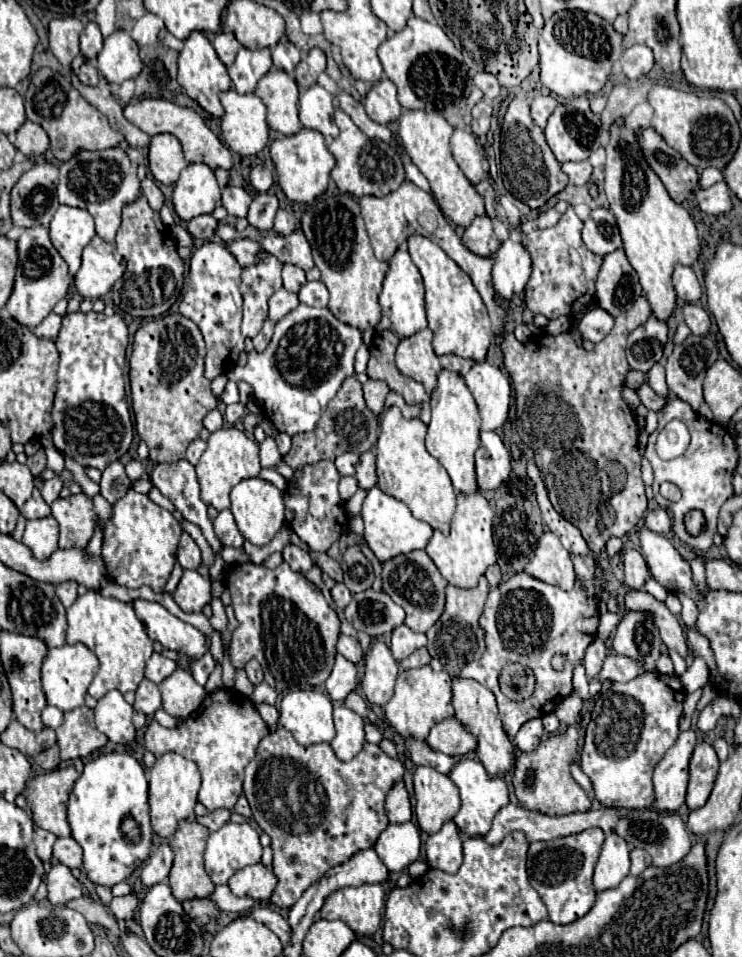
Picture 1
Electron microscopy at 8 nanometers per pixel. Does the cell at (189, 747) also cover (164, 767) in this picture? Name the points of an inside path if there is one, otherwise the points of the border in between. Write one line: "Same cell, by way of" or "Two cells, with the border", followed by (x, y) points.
Two cells, with the border (156, 758), (160, 758), (167, 752), (177, 752), (177, 754), (181, 754), (181, 756), (197, 764), (197, 768), (202, 776), (198, 803)

